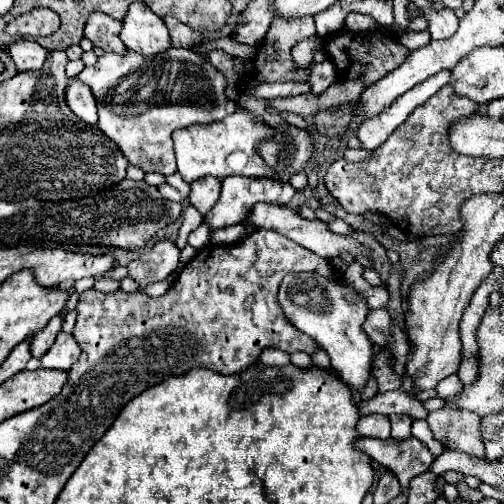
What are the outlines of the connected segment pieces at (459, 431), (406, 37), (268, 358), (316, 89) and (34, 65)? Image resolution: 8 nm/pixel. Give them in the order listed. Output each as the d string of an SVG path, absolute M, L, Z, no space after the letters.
M440 408L428 414L428 424L434 432L434 438L452 450L466 452L474 458L486 458L480 418L470 412L448 412L448 408Z
M422 30L422 32L400 32L398 34L398 42L400 44L404 44L408 50L412 50L412 48L420 48L420 46L424 46L424 44L428 44L428 40L430 40L430 32L428 30Z
M268 348L262 352L260 356L260 362L266 364L266 366L286 366L290 362L290 356L282 350L274 350L274 348Z
M330 60L324 62L312 62L310 64L310 86L312 94L322 94L334 80L336 80L336 68Z
M18 40L6 48L20 72L26 70L40 70L44 60L48 58L48 50L42 48L34 40Z

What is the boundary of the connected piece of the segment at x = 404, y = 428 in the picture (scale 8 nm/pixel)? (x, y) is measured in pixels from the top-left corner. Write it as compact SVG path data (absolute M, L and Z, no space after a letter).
M408 414L390 415L391 436L396 440L405 440L411 437L412 422L414 422L414 418Z

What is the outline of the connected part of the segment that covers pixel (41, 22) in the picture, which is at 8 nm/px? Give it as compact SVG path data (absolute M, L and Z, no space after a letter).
M34 8L28 14L22 14L14 20L8 22L6 26L6 34L10 36L50 36L52 32L56 32L60 26L60 18L56 16L56 12L48 10L48 8Z

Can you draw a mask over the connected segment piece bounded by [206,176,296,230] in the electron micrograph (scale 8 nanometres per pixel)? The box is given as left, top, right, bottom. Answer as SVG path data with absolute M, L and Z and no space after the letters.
M228 176L222 180L222 194L218 204L208 212L206 220L210 224L212 230L218 230L222 226L230 226L236 222L244 222L246 214L252 210L252 206L256 202L268 202L268 204L288 204L292 200L292 196L296 194L294 186L288 182L280 182L280 180L272 180L272 178L250 178L250 176Z

